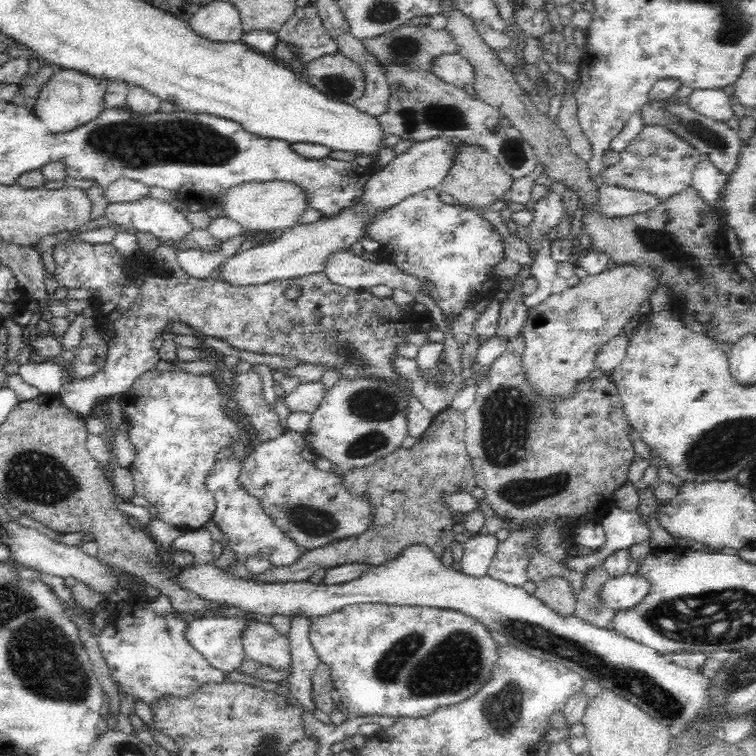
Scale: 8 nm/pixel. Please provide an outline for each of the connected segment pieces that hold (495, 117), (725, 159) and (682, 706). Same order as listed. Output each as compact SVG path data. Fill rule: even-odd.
M378 60L378 64L384 69L386 82L390 85L388 112L377 118L383 134L398 136L401 140L411 140L414 143L444 138L478 146L496 157L513 181L535 172L538 157L534 148L500 110L477 96L473 98L464 88L444 82L431 70L412 69L393 60Z
M670 99L666 101L650 101L638 113L641 112L643 125L666 125L668 130L672 131L682 138L686 143L696 148L700 153L705 153L710 157L716 168L724 175L732 173L738 160L741 150L741 141L738 131L731 129L724 122L717 122L712 118L705 118L702 114L689 108L686 101L674 103Z
M410 544L404 548L396 558L384 561L378 566L369 566L364 570L362 576L356 580L350 580L345 584L326 586L318 584L318 581L311 579L300 582L265 583L256 580L248 580L236 577L228 570L216 567L213 564L202 563L184 567L179 572L179 582L182 587L200 596L200 598L222 605L233 605L244 612L258 613L268 617L284 616L290 620L292 618L322 618L340 612L342 608L354 606L356 604L388 604L407 605L410 607L428 607L446 612L455 612L461 617L478 621L488 629L496 630L504 635L519 650L537 658L553 661L566 668L577 672L587 680L598 682L601 688L607 688L624 698L632 701L638 708L643 709L658 723L676 731L700 716L702 708L706 706L706 686L708 679L700 672L680 667L667 656L662 656L652 647L643 646L639 642L628 638L614 629L598 628L592 623L582 621L575 615L565 616L552 611L535 595L528 594L522 587L514 587L505 584L501 580L496 580L486 574L476 578L464 574L457 568L447 568L440 561L441 557L426 544Z

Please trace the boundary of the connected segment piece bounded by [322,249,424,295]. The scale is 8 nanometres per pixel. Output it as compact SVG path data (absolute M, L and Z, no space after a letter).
M341 249L332 254L324 263L322 272L334 284L352 290L368 290L377 284L385 284L392 289L402 289L414 295L416 293L424 293L424 287L418 283L418 279L403 273L395 264L385 261L385 259L377 263L366 262L361 256L356 256L356 254L352 253L351 249Z

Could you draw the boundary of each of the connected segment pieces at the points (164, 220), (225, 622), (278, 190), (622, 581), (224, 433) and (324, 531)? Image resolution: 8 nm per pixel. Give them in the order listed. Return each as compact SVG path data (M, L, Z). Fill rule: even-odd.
M150 196L132 202L110 203L104 216L115 227L133 227L140 232L148 232L169 245L178 244L193 230L180 210Z
M232 616L232 618L208 617L198 618L198 620L190 619L188 623L188 630L186 630L186 640L198 651L198 653L210 664L211 668L216 668L222 673L224 672L240 672L242 662L244 662L245 653L242 644L242 636L246 634L246 628L252 624L253 621L250 616Z
M271 181L266 183L243 183L232 186L220 200L222 214L236 221L253 234L292 228L306 207L303 191L292 183Z
M625 574L609 577L600 592L600 599L614 611L633 608L643 602L652 592L652 582L647 576Z
M154 368L152 370L146 370L144 374L140 374L140 376L134 380L132 389L122 396L122 400L120 400L120 408L123 414L124 425L126 425L126 433L128 433L128 443L134 446L136 452L135 459L129 466L129 471L133 476L136 494L138 496L144 496L149 504L152 504L152 506L156 508L157 516L162 522L173 524L176 527L188 531L202 529L202 526L211 520L212 514L215 510L214 495L207 489L205 483L207 474L212 470L214 463L219 457L231 452L232 442L240 440L240 438L243 437L242 434L244 434L242 428L238 427L236 421L232 420L232 413L227 409L226 405L224 407L224 394L220 392L220 384L214 381L214 378L212 378L210 373L196 375L190 372L183 372L182 370L168 370L168 372L160 374L160 372Z
M286 430L278 438L256 445L253 451L241 460L239 483L248 494L261 500L265 512L272 517L274 524L305 550L317 549L367 531L374 520L369 494L352 492L351 488L343 483L343 475L322 471L313 462L304 460L301 452L305 447L304 433L292 430Z

